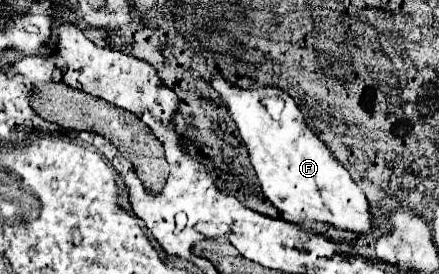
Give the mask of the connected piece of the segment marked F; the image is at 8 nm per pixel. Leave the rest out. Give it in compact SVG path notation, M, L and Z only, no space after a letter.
M219 71L213 75L211 85L227 103L249 151L261 191L271 203L275 203L277 211L301 221L327 223L355 235L367 235L373 231L373 213L365 193L349 177L347 169L331 155L325 143L307 127L299 105L285 91L277 87L245 91L225 81Z

